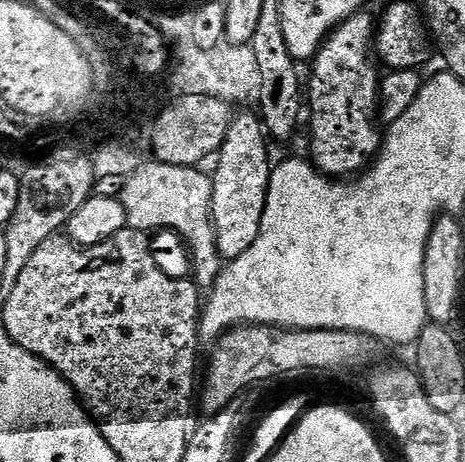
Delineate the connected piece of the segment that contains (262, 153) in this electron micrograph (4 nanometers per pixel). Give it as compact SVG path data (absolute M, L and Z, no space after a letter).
M250 111L235 114L228 133L216 156L218 168L212 171L212 209L214 236L218 254L223 260L239 259L256 241L260 225L264 221L266 198L270 188L270 151L266 148L268 136L262 120Z

